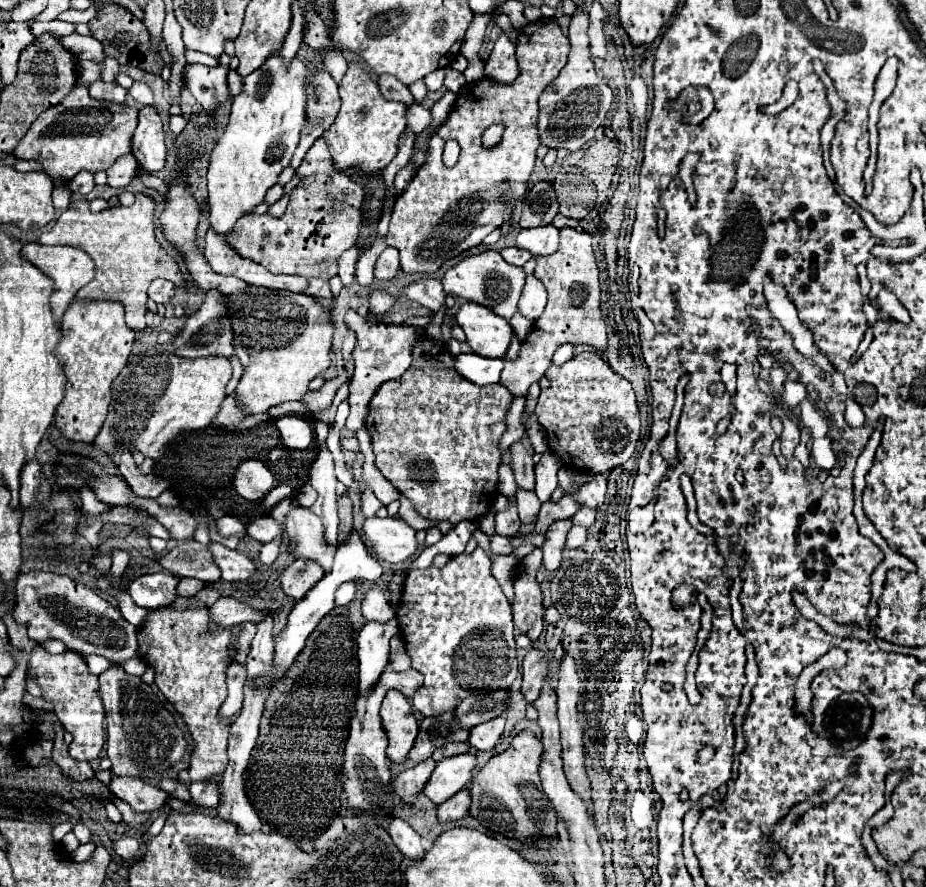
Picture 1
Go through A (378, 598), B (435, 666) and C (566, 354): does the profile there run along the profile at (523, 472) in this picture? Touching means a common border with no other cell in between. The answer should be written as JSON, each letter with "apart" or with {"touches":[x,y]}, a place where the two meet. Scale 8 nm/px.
{"A":"apart","B":"apart","C":"apart"}

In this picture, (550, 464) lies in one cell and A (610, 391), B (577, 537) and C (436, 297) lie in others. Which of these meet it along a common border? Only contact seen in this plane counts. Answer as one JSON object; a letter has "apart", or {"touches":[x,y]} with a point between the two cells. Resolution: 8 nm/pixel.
{"A":{"touches":[557,456]},"B":"apart","C":"apart"}

